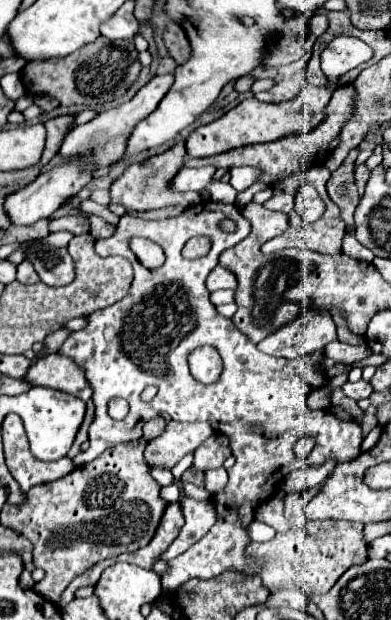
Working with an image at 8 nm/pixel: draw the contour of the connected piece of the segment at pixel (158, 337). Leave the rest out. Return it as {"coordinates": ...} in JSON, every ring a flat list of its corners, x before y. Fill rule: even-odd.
{"coordinates":[[212,200,190,206,180,216,164,220,144,220,130,214,122,216,116,234,96,242,96,252,98,256,118,254,128,258,134,268,132,288,120,302,90,314,88,326,70,334,58,350,84,370,84,376,92,386,92,400,96,406,96,416,88,430,90,448,72,458,76,466,98,458,108,446,138,438,138,426,160,412,166,412,178,422,208,420,214,432,232,436,230,446,232,454,236,456,236,464,232,470,228,470,228,486,214,498,214,502,240,502,240,506,234,510,234,516,220,516,220,522,216,522,200,542,178,558,170,560,170,570,161,577,162,590,167,594,173,593,192,578,210,579,226,570,240,570,244,574,258,572,262,562,244,556,244,548,248,544,246,526,254,520,254,510,280,488,280,480,284,480,294,463,297,463,294,444,302,436,312,436,316,444,312,454,300,461,302,464,298,466,322,466,328,458,336,458,336,462,350,462,362,452,360,444,364,434,358,422,340,420,324,410,308,412,306,408,306,396,310,390,328,382,328,378,318,372,318,362,322,360,324,352,312,354,308,364,304,360,290,362,268,356,260,352,256,344,246,338,246,334,236,330,232,320,222,318,208,300,204,282,206,276,216,268,218,256,226,248,242,242,246,236,250,236,250,232,252,224,242,216,238,206],[222,218,232,218,238,224,238,230,234,234,220,232,218,222],[136,236,150,238,162,246,166,262,160,268,148,270,140,264,128,246,130,239],[192,236,212,238,212,250,208,256,198,260,186,260,180,256,184,244],[200,346,214,346,224,362,220,380,208,386,198,384,188,370,188,356],[146,386,158,388,158,394,152,402,144,402,140,398],[114,396,126,398,130,404,130,412,124,420,110,420,106,412,106,404],[254,424,260,424,260,430,254,430]]}

